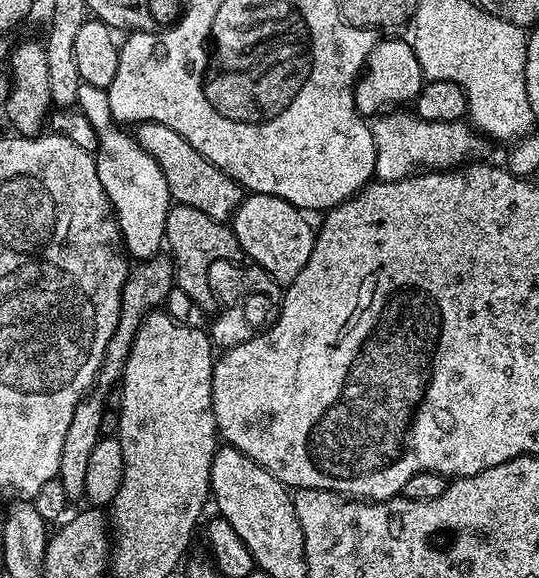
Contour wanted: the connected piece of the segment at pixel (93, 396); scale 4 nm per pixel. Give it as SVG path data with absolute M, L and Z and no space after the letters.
M162 253L156 255L154 259L140 260L130 270L121 294L119 325L111 337L111 341L107 343L107 353L97 374L97 382L93 384L85 398L79 401L79 405L75 405L75 417L71 417L71 425L67 428L63 449L59 452L59 473L56 479L63 485L63 493L67 495L70 501L76 501L77 498L80 500L85 494L87 465L91 458L91 449L95 449L97 442L103 438L101 426L103 425L105 401L121 382L121 375L125 371L125 362L131 353L137 331L140 330L141 323L148 318L150 313L158 310L162 306L161 302L169 294L174 294L174 291L173 260L168 254Z

